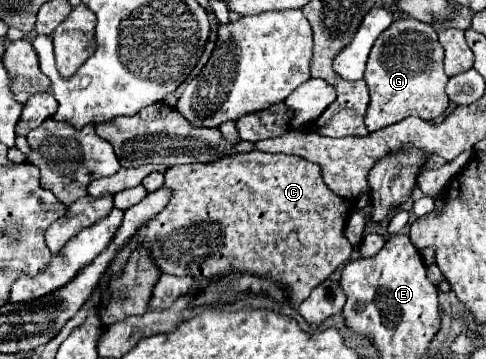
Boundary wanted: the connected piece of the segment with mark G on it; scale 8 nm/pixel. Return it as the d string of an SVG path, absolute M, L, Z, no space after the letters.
M416 18L394 20L392 26L386 28L374 42L366 64L364 80L370 90L366 128L374 132L408 116L418 116L422 120L436 120L442 116L450 104L446 94L448 76L442 70L442 60L444 50L432 24Z

